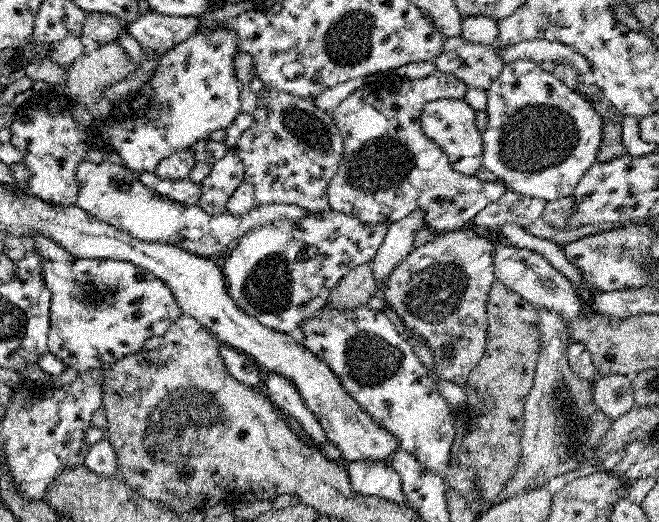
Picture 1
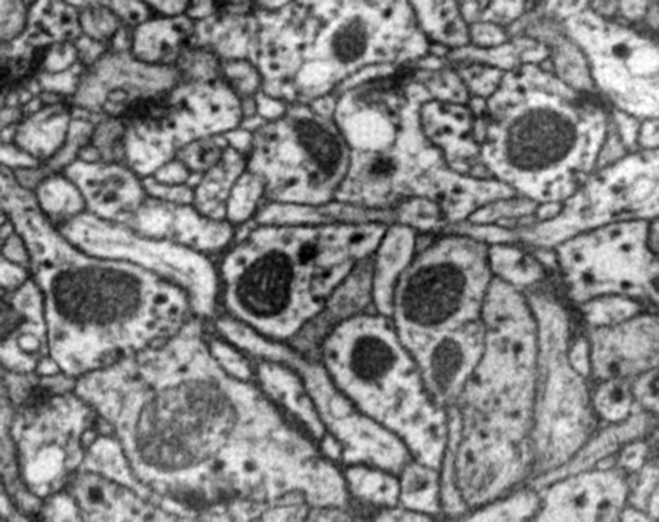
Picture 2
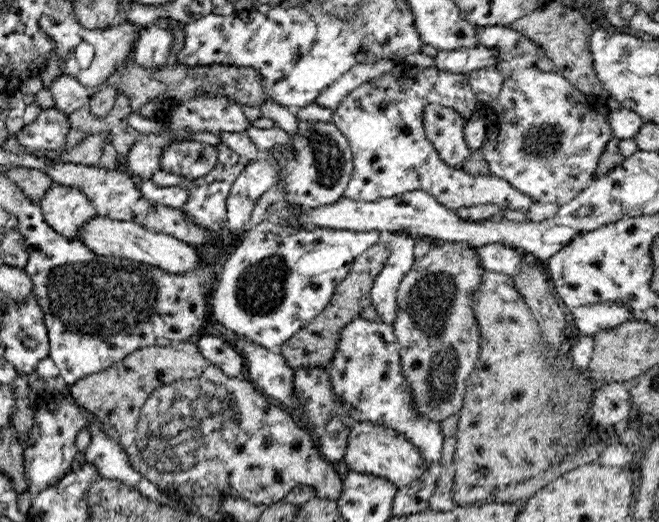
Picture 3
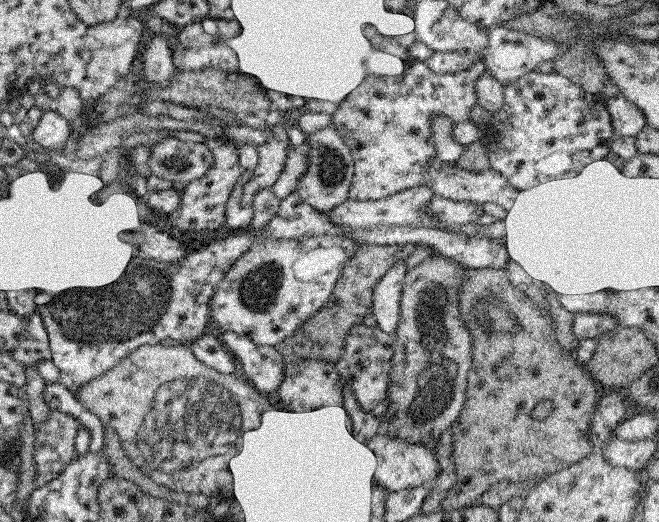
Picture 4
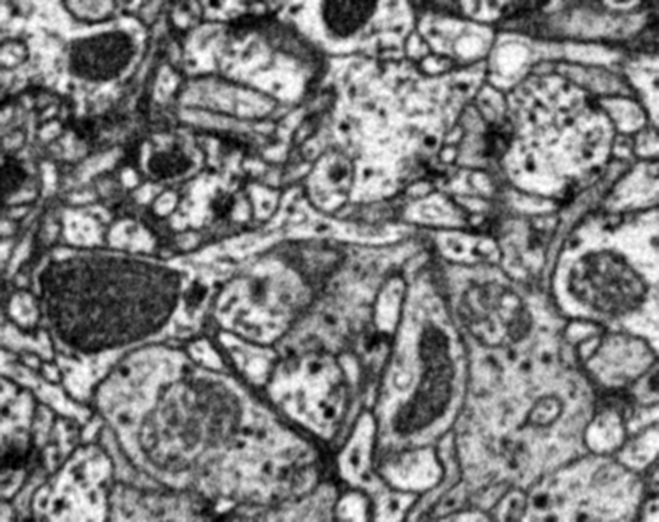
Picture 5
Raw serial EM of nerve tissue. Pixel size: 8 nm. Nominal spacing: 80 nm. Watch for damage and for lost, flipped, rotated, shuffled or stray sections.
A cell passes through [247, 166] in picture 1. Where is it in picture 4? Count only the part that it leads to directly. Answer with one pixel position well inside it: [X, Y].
[329, 171]

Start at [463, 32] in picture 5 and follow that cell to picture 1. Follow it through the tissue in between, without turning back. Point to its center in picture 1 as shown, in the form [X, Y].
[430, 0]

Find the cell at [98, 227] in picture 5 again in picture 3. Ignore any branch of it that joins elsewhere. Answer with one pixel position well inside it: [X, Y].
[66, 210]

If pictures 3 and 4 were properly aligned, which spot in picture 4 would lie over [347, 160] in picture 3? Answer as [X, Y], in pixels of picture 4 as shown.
[347, 160]

